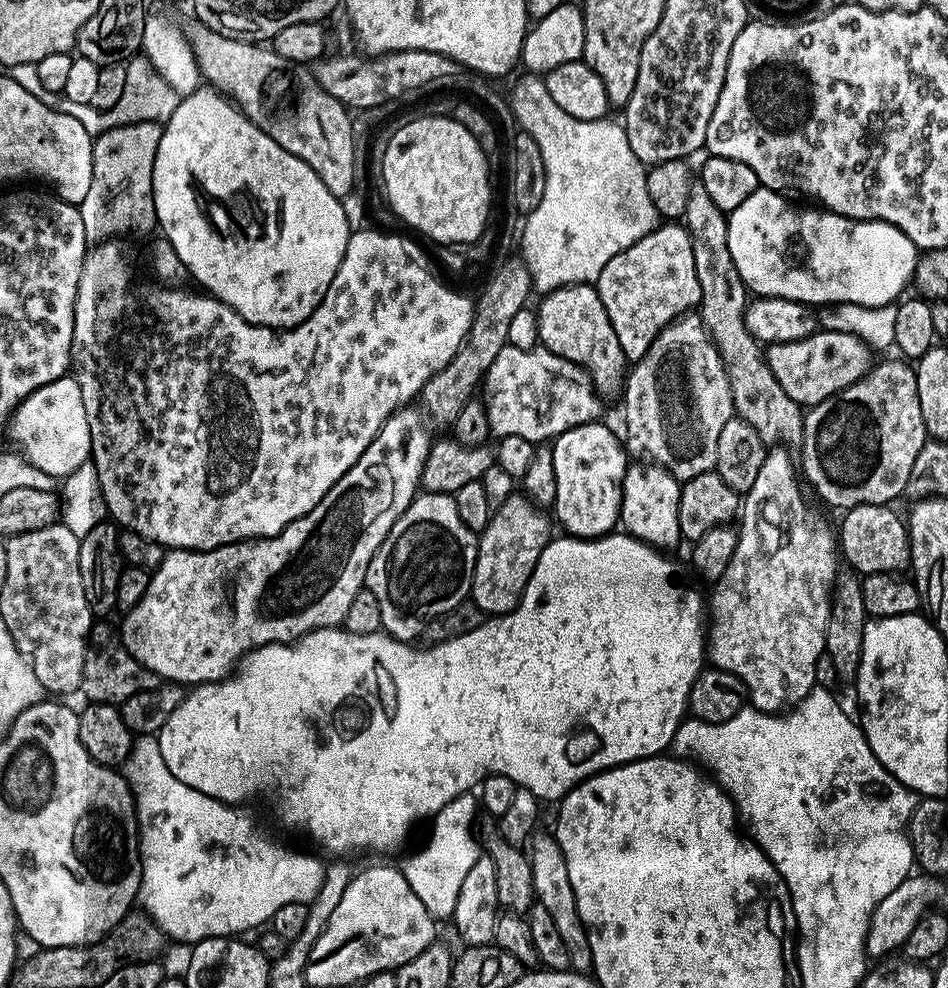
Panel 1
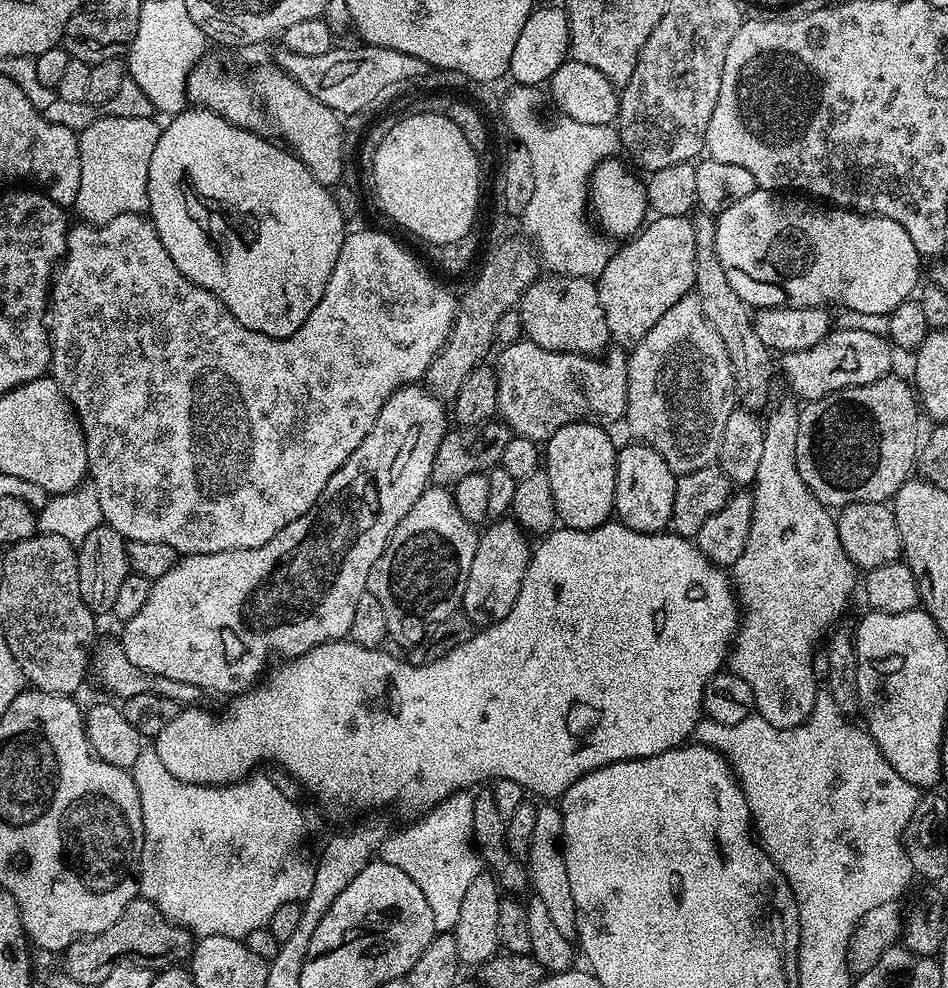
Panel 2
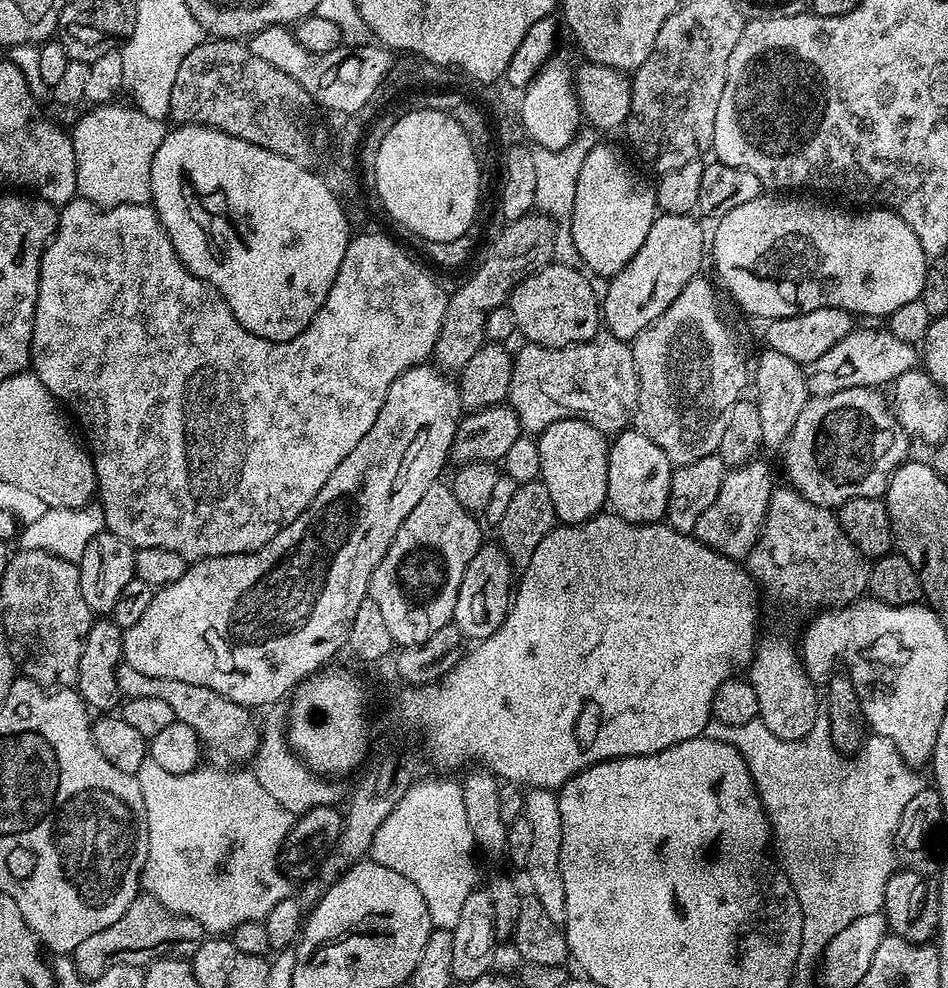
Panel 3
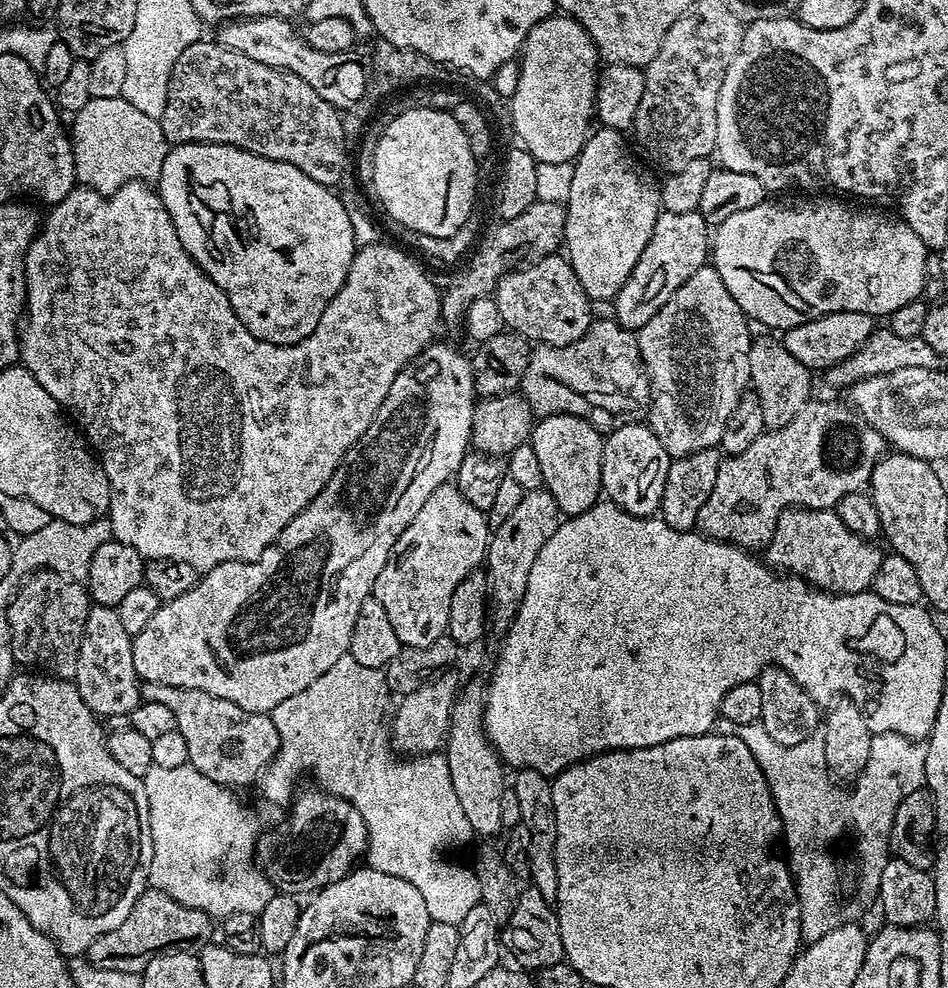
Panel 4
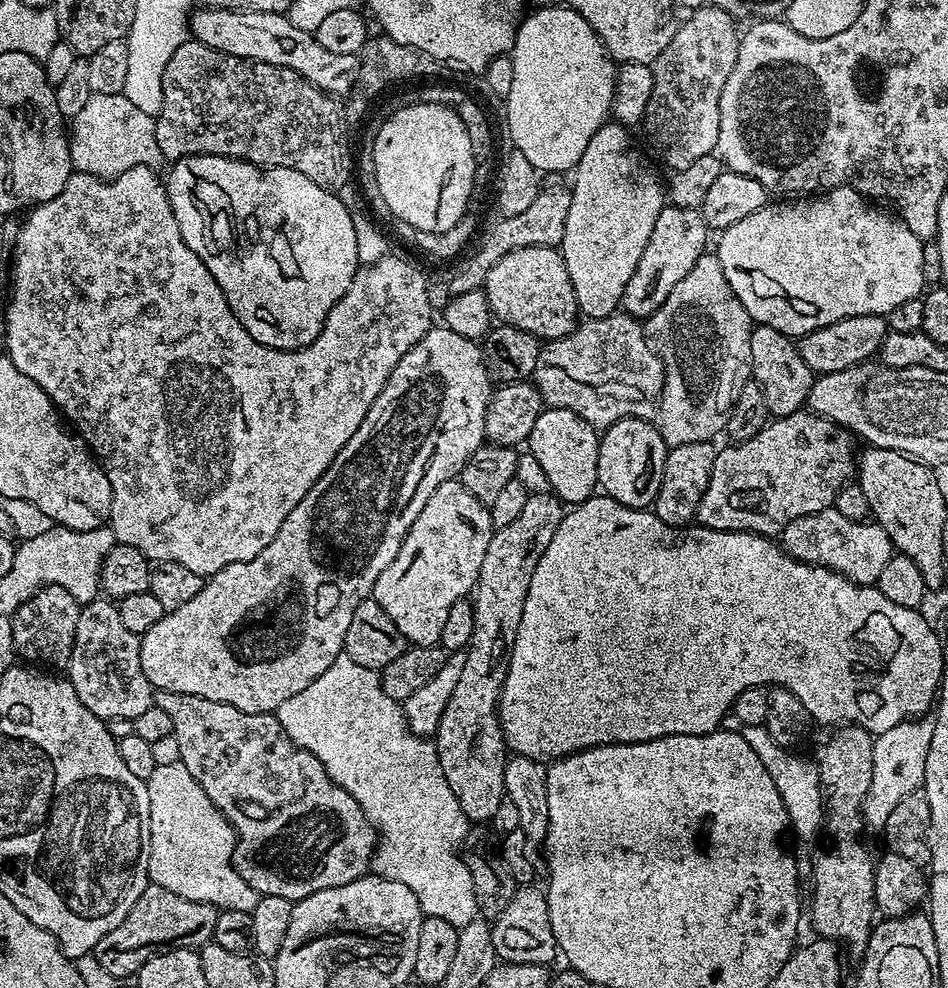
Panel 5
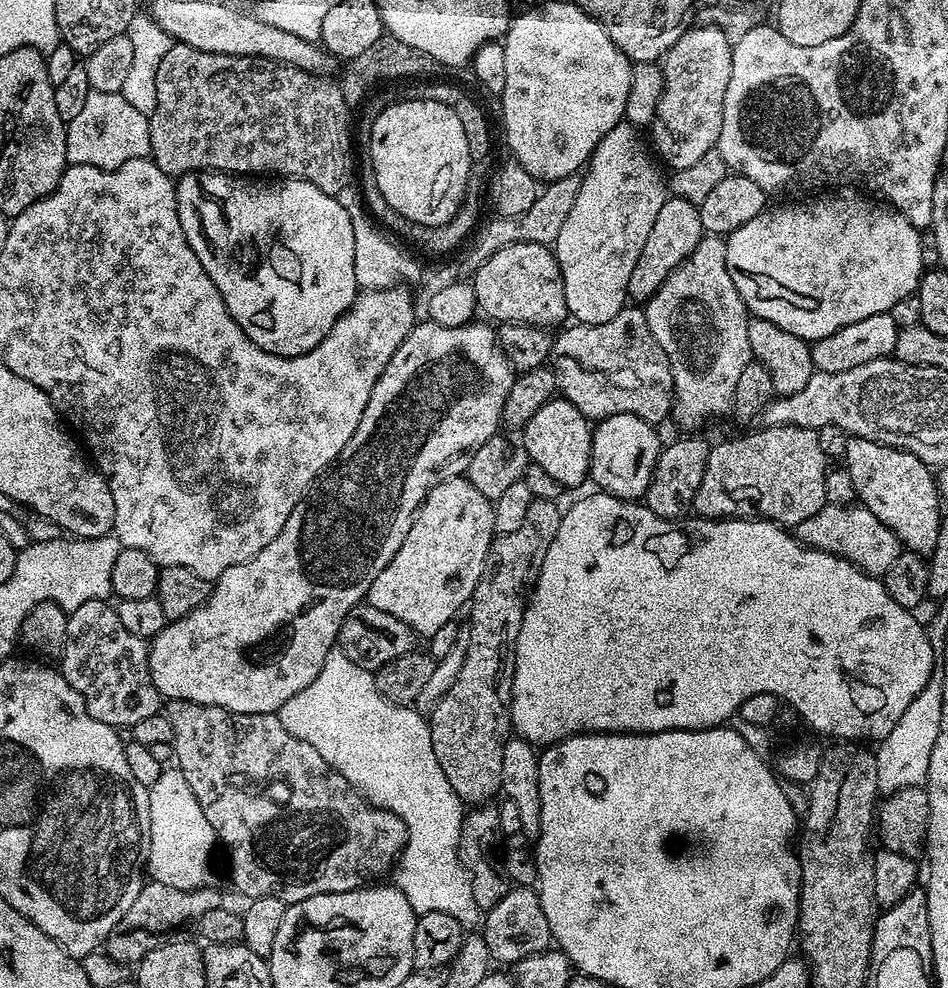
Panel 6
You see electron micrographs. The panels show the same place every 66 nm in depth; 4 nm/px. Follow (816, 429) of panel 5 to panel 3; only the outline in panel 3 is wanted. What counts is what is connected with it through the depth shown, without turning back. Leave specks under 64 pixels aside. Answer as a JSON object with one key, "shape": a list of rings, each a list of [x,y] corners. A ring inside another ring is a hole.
{"shape":[[[851,388],[850,390],[838,390],[838,394],[830,394],[829,396],[812,396],[806,402],[806,406],[802,406],[802,414],[798,414],[798,422],[794,422],[794,430],[790,430],[790,438],[783,441],[782,453],[784,452],[784,472],[788,475],[787,483],[796,491],[802,493],[810,502],[814,502],[823,508],[833,510],[839,509],[840,505],[846,503],[847,500],[854,498],[880,498],[888,489],[888,483],[892,481],[892,475],[895,474],[897,466],[909,459],[908,443],[910,437],[905,432],[903,426],[898,423],[896,416],[892,413],[889,401],[886,399],[885,393],[876,388]],[[754,459],[749,464],[743,464],[741,468],[725,471],[722,490],[718,490],[714,506],[705,510],[696,523],[696,539],[710,546],[710,550],[722,554],[727,560],[747,561],[750,550],[760,537],[769,497],[767,491],[760,492],[760,479],[768,472],[767,466],[760,463],[759,459]]]}

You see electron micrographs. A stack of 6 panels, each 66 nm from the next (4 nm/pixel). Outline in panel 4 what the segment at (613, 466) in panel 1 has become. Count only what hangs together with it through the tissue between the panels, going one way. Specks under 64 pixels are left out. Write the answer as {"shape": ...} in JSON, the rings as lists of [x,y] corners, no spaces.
{"shape":[[[570,414],[541,416],[533,423],[530,442],[542,469],[544,488],[558,502],[565,517],[582,514],[601,499],[604,441],[601,429]]]}

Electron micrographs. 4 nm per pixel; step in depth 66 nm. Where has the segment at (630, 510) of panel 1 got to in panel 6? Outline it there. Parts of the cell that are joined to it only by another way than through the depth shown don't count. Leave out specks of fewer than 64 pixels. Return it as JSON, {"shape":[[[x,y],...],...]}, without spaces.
{"shape":[[[614,414],[599,421],[592,430],[592,445],[590,446],[590,480],[601,492],[609,492],[619,500],[639,501],[650,486],[650,478],[654,474],[654,466],[660,457],[662,439],[653,425],[634,414]]]}

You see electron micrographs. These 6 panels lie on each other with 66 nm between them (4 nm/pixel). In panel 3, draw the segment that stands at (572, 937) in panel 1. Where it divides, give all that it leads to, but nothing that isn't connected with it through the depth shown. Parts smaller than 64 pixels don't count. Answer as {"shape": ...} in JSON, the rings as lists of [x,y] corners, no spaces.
{"shape":[[[528,788],[524,793],[524,814],[534,830],[526,875],[531,895],[542,902],[546,914],[557,922],[563,921],[566,914],[566,886],[562,886],[560,855],[562,854],[562,810],[558,810],[558,795],[550,788]]]}

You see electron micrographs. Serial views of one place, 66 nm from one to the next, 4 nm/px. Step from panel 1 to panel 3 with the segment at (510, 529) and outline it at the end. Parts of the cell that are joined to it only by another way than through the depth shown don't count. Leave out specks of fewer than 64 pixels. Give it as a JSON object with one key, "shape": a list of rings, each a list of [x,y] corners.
{"shape":[[[481,543],[480,549],[470,558],[466,574],[462,574],[462,586],[458,586],[458,602],[454,602],[452,623],[462,630],[465,641],[479,642],[490,638],[500,629],[508,616],[514,599],[514,569],[499,543]]]}

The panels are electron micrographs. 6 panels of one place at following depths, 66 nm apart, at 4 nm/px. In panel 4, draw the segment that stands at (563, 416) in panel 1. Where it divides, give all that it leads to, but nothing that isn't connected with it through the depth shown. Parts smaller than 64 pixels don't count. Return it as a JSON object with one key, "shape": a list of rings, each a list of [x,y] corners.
{"shape":[[[596,318],[586,330],[586,334],[578,338],[578,342],[570,342],[561,348],[553,344],[537,343],[528,353],[526,374],[521,378],[519,387],[533,417],[570,414],[601,430],[611,430],[619,428],[621,424],[643,421],[648,415],[648,404],[652,399],[648,371],[642,362],[636,338],[637,333],[633,329],[623,328],[614,318]]]}

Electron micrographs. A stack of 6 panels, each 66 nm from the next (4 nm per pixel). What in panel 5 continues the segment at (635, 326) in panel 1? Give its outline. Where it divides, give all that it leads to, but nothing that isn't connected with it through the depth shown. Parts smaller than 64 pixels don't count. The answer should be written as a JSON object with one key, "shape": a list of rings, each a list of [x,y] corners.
{"shape":[[[665,206],[658,214],[658,222],[654,222],[654,231],[650,234],[650,242],[646,242],[646,250],[642,250],[642,258],[638,258],[638,266],[634,266],[634,274],[630,274],[630,282],[626,282],[626,290],[620,299],[620,308],[630,316],[647,318],[666,302],[666,297],[686,274],[690,274],[694,262],[705,255],[710,229],[704,221],[699,208],[674,208]]]}

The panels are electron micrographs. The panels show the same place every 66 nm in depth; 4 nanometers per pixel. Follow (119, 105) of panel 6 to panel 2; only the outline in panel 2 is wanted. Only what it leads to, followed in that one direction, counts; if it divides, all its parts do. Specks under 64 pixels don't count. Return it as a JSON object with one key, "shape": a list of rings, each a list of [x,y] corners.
{"shape":[[[101,115],[88,124],[79,133],[80,165],[82,178],[78,186],[78,198],[75,211],[80,211],[79,219],[90,224],[105,224],[110,218],[118,218],[118,214],[126,214],[147,209],[148,175],[150,174],[150,158],[154,154],[154,146],[158,146],[161,125],[155,124],[152,116],[148,117],[112,117]]]}

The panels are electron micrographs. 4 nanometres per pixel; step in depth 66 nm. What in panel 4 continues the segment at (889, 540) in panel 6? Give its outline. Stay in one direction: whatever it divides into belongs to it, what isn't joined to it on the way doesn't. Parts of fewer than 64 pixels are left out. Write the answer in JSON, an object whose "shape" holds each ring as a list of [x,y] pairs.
{"shape":[[[786,508],[784,509],[784,513],[782,513],[776,520],[776,525],[774,526],[774,538],[768,543],[766,549],[766,560],[773,569],[779,570],[781,573],[790,576],[802,576],[807,584],[812,585],[813,588],[819,588],[822,592],[834,592],[842,596],[849,596],[850,594],[867,592],[871,589],[872,583],[874,582],[874,574],[878,574],[878,566],[882,566],[882,558],[885,555],[881,549],[876,549],[876,546],[875,543],[863,540],[858,534],[846,530],[846,525],[843,524],[842,518],[838,518],[838,514],[834,510],[826,508]]]}

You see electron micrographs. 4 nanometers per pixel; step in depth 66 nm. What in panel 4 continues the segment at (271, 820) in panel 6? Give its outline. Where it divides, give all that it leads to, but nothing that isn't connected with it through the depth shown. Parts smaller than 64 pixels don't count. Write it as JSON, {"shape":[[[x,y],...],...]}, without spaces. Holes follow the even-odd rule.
{"shape":[[[158,682],[144,684],[142,696],[150,702],[162,702],[162,706],[174,713],[176,731],[180,732],[184,739],[184,752],[188,755],[188,763],[194,770],[206,774],[206,778],[218,782],[224,788],[241,790],[240,788],[246,787],[247,784],[255,785],[265,766],[276,756],[280,739],[269,713],[242,710],[242,706],[234,706],[234,702],[226,702],[226,698],[214,698],[214,694],[206,694],[206,690],[186,690],[178,686],[162,686]],[[323,790],[315,791],[301,791],[290,805],[289,828],[273,836],[261,835],[256,846],[255,859],[260,871],[273,889],[285,896],[300,898],[303,892],[315,894],[338,882],[361,863],[368,851],[368,831],[362,814],[349,800]]]}

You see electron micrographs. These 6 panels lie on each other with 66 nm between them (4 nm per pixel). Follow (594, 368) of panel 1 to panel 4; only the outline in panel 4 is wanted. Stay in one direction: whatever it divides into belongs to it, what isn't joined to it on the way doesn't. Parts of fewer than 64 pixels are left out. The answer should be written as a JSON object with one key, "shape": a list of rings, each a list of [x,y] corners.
{"shape":[[[553,254],[512,269],[496,283],[494,299],[498,314],[502,314],[505,329],[516,332],[529,342],[553,344],[559,348],[570,342],[578,342],[578,338],[586,334],[594,319],[593,301],[589,300],[586,290],[582,290],[582,282],[578,282],[572,263],[560,254]]]}

